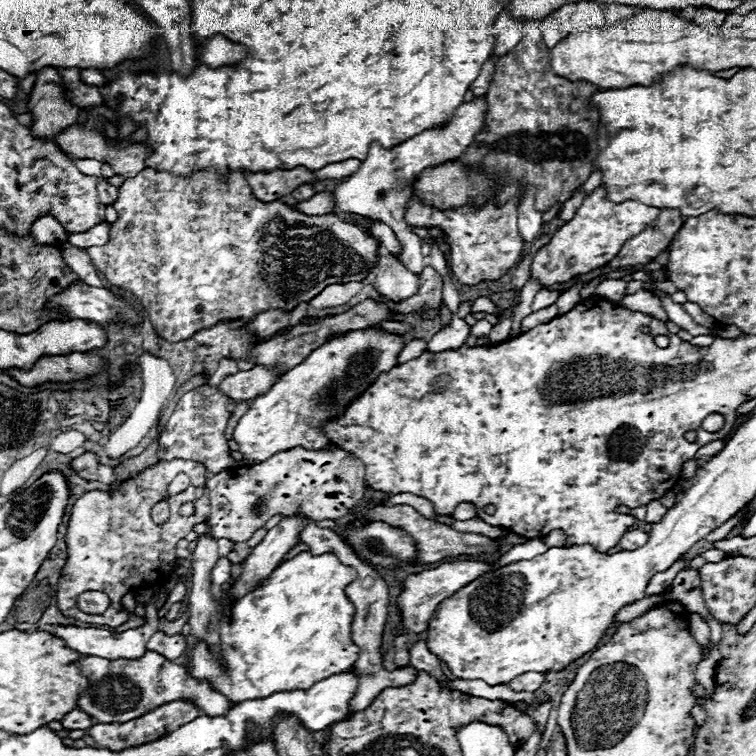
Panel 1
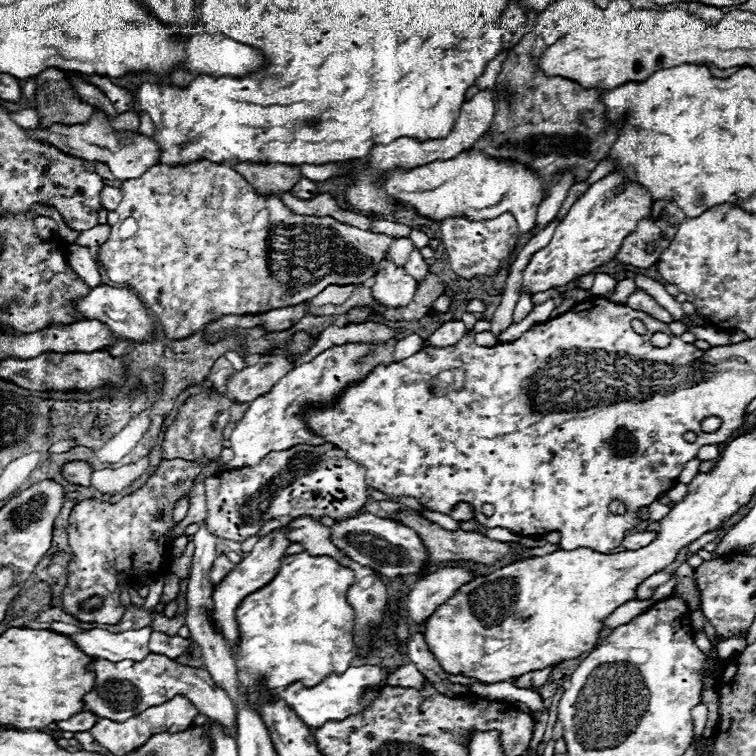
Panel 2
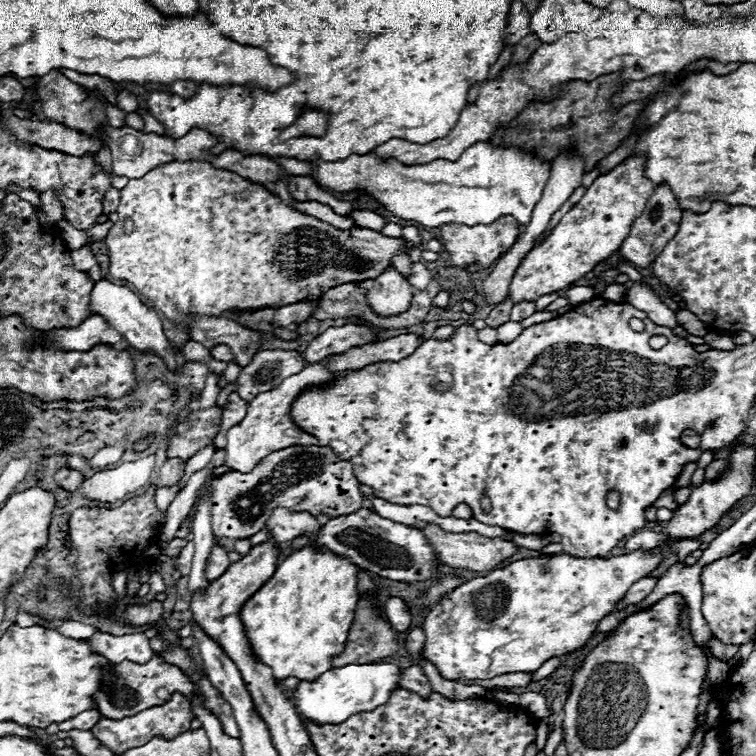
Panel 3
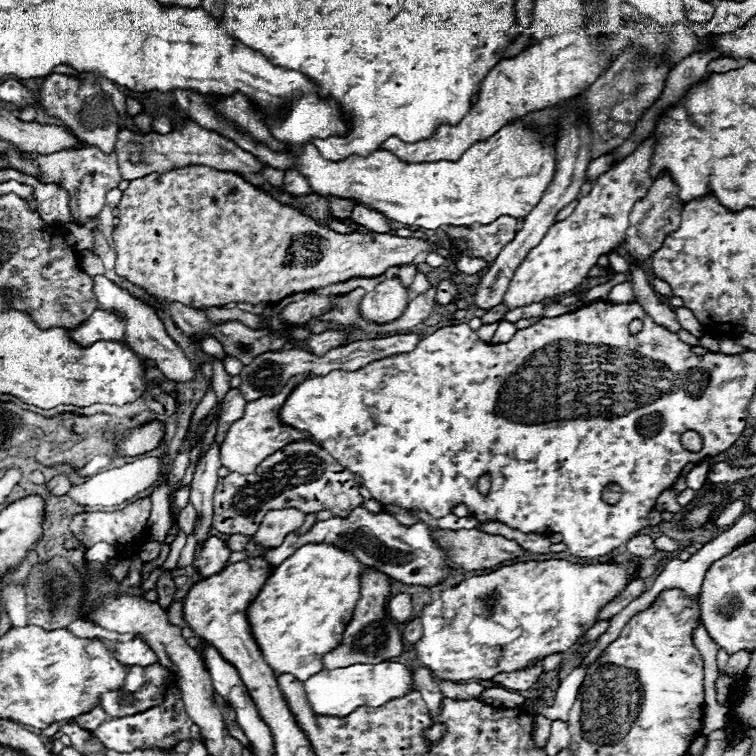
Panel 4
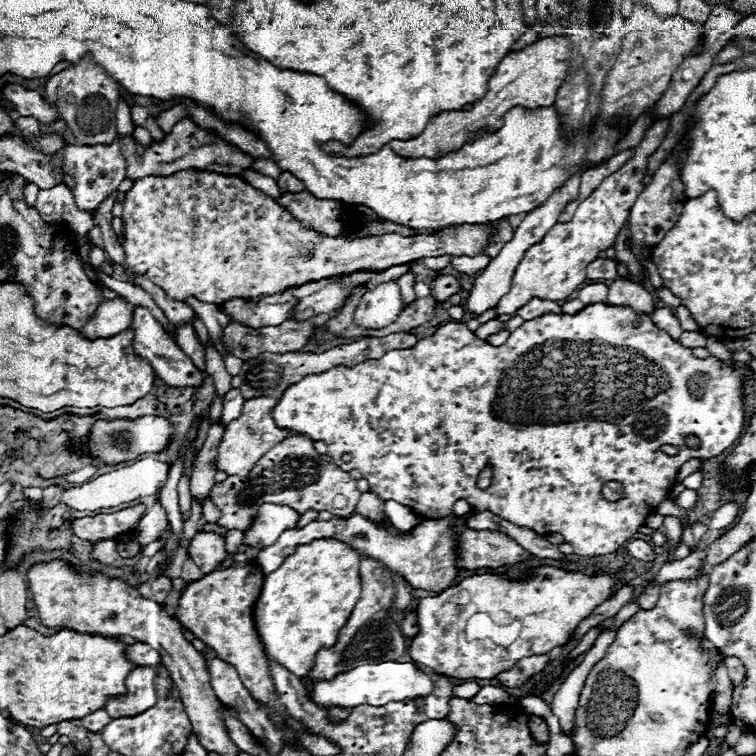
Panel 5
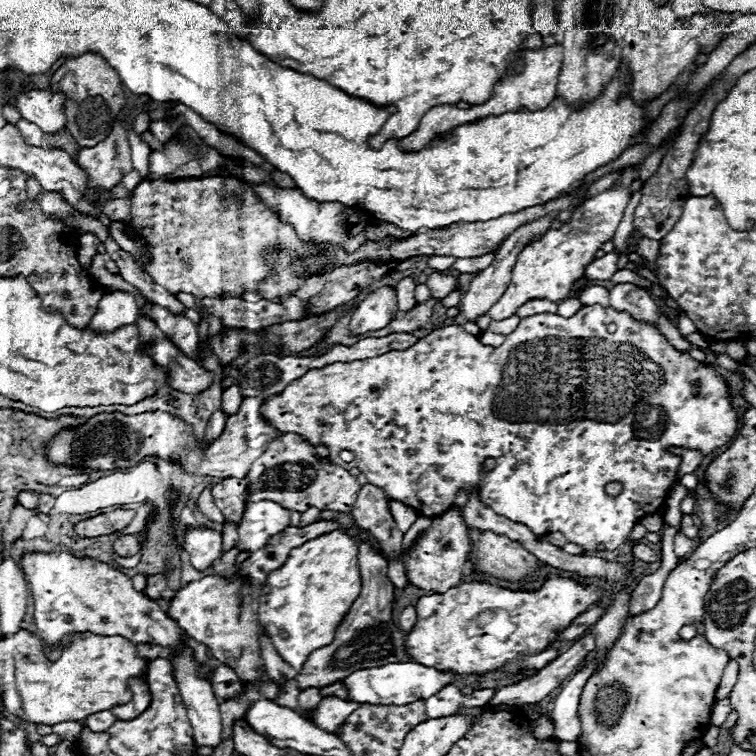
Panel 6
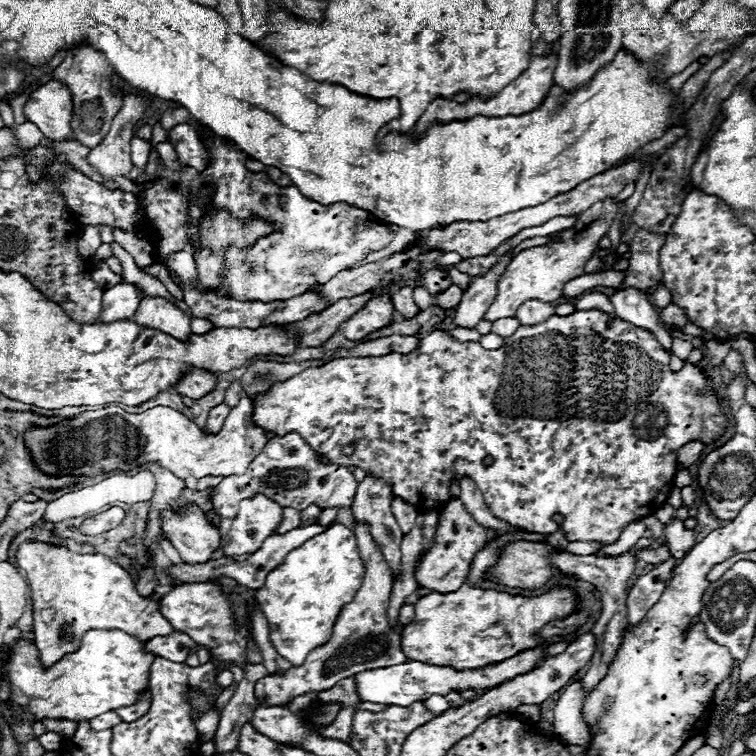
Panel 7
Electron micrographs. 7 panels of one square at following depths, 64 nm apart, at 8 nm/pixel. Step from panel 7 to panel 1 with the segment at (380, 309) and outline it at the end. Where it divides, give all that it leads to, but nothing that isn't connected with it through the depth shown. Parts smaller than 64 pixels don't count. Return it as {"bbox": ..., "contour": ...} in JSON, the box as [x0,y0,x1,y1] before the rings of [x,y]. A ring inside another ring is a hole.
{"bbox":[374,254,420,302],"contour":[[[384,254],[384,256],[378,256],[378,262],[376,262],[376,280],[374,280],[374,288],[394,300],[394,302],[400,302],[404,298],[410,298],[412,294],[416,294],[418,290],[418,284],[420,284],[420,278],[418,274],[412,274],[400,258],[396,258],[394,254]]]}

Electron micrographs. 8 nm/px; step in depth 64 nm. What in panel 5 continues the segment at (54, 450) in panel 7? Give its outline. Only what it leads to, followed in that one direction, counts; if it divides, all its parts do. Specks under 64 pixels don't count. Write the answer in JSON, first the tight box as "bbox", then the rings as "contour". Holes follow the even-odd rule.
{"bbox":[90,398,296,476],"contour":[[[252,398],[252,400],[246,400],[244,406],[242,406],[242,414],[240,418],[232,420],[226,430],[224,430],[224,436],[220,440],[220,446],[218,446],[218,462],[216,462],[216,468],[218,470],[224,470],[228,476],[232,474],[238,474],[238,476],[248,476],[250,470],[256,466],[256,462],[276,444],[280,444],[284,438],[288,436],[296,436],[296,432],[292,430],[286,430],[286,428],[278,428],[274,418],[272,418],[272,410],[276,406],[278,398]],[[142,416],[138,420],[98,420],[92,426],[90,436],[90,452],[104,464],[118,464],[136,460],[140,454],[146,452],[160,452],[168,444],[168,438],[172,436],[172,424],[160,416]]]}

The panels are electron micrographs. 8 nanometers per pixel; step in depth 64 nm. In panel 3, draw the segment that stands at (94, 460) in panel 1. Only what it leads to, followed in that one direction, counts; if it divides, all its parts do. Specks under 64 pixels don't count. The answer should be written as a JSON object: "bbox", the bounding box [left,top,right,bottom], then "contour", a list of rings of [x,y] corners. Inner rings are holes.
{"bbox":[54,468,84,490],"contour":[[[60,468],[60,470],[54,474],[54,478],[56,478],[58,486],[62,486],[62,488],[66,488],[66,490],[76,490],[76,488],[82,486],[82,482],[84,482],[82,472],[72,470],[72,468]]]}

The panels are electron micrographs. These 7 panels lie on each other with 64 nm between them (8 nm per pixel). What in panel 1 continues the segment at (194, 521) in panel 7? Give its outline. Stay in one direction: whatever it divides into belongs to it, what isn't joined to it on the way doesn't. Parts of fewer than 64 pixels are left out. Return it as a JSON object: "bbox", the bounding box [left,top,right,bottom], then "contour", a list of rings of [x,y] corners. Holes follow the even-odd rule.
{"bbox":[212,558,232,586],"contour":[[[218,558],[216,566],[212,568],[212,584],[222,586],[232,578],[232,562],[228,562],[228,558]]]}

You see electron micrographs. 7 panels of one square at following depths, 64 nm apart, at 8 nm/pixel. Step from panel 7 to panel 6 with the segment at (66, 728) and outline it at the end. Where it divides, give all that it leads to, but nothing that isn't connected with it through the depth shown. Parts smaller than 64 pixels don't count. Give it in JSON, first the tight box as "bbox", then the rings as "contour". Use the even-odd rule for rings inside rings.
{"bbox":[52,722,82,742],"contour":[[[58,722],[52,726],[54,734],[58,734],[62,740],[68,740],[68,742],[80,742],[80,730],[82,730],[82,722]]]}

